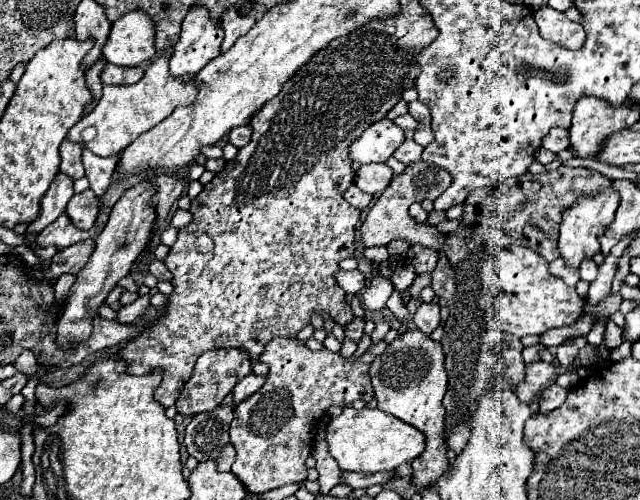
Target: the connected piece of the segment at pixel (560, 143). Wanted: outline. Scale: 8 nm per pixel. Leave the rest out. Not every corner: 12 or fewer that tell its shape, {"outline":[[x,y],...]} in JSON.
{"outline":[[551,129],[543,147],[561,153],[569,147],[567,129]]}

